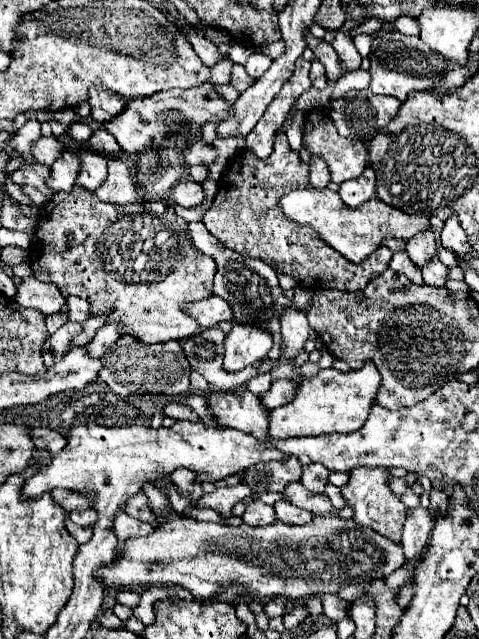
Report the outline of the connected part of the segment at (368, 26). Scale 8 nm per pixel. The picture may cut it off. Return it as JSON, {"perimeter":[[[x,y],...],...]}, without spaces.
{"perimeter":[[[372,18],[370,20],[366,20],[360,27],[348,31],[348,35],[353,39],[353,37],[361,33],[371,34],[375,31],[379,31],[382,29],[382,26],[383,23],[380,22],[380,20]]]}

